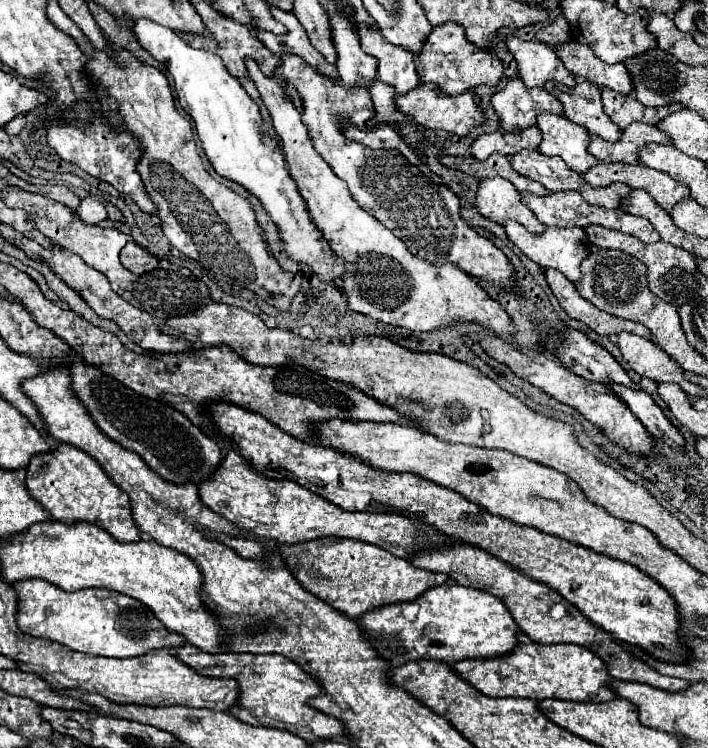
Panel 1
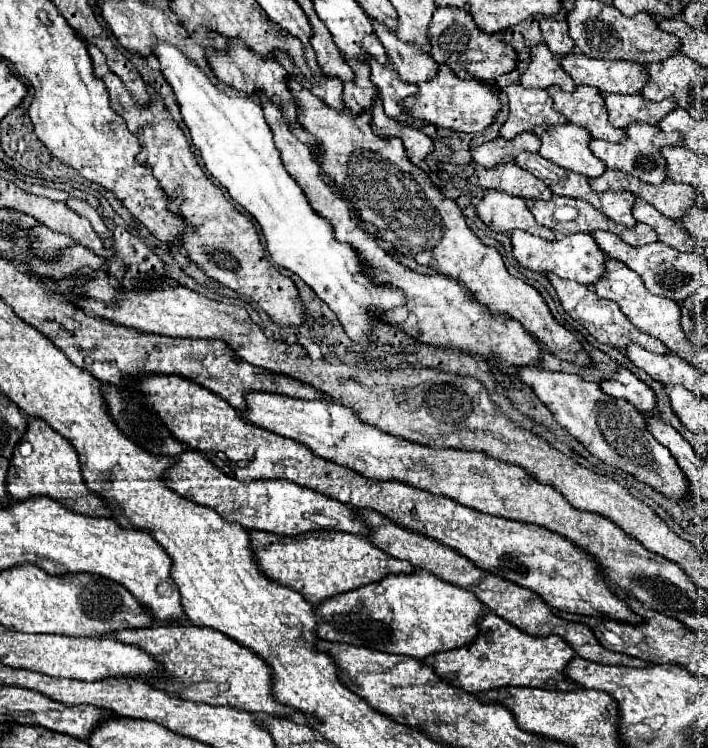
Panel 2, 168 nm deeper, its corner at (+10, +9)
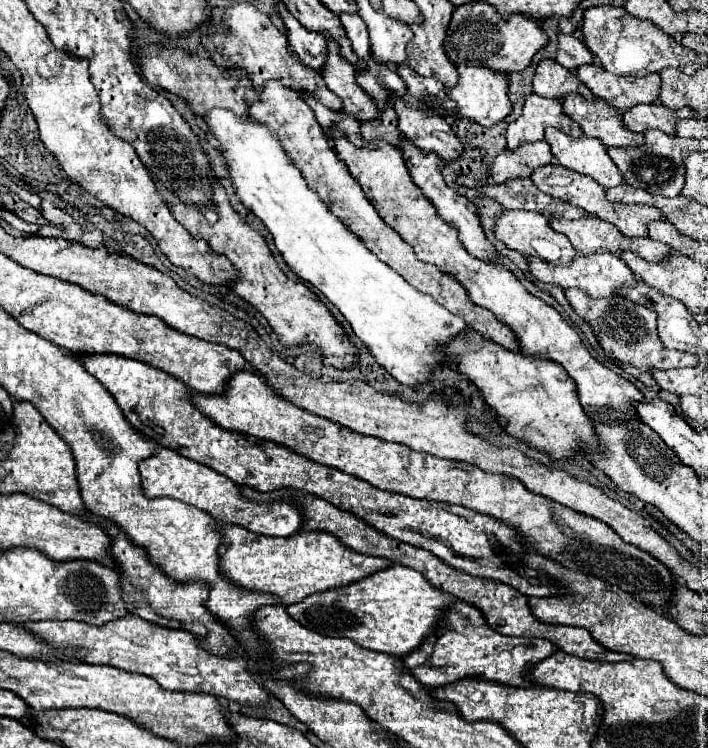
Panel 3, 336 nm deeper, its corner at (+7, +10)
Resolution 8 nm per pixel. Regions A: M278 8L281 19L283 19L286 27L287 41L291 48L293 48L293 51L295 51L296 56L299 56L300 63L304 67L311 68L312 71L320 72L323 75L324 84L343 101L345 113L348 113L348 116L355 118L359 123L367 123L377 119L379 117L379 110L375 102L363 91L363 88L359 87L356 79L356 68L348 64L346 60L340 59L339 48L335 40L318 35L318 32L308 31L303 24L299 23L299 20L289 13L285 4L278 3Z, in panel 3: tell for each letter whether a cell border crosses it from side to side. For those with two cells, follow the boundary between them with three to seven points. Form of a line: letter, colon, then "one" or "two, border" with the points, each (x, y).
A: two, border (328, 39), (326, 58), (320, 73)

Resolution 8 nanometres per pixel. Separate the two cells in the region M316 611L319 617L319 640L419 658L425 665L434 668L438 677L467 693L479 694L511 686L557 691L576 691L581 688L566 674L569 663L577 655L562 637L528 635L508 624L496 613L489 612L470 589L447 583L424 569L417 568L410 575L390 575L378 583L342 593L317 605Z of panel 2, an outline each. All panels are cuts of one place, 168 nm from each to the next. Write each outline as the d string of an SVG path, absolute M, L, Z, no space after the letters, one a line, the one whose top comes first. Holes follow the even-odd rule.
M420 568L410 575L390 575L378 583L370 583L332 597L317 605L316 611L319 617L319 640L357 645L384 653L409 655L420 660L473 643L480 633L478 623L488 612L486 606L470 589L447 583Z
M489 611L478 626L480 633L473 643L436 653L424 658L423 663L434 668L438 677L467 693L479 694L511 686L557 691L576 691L581 688L581 685L570 680L569 674L566 674L569 663L577 655L562 637L528 635Z

